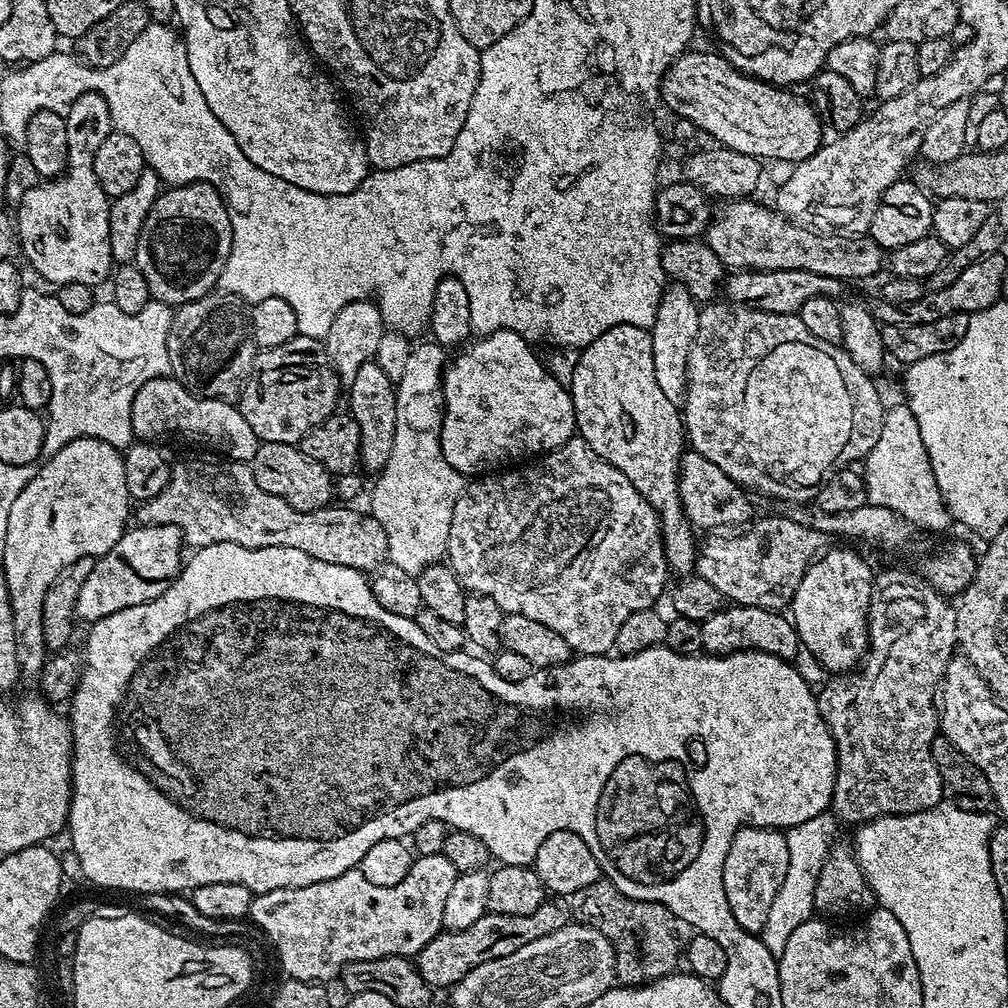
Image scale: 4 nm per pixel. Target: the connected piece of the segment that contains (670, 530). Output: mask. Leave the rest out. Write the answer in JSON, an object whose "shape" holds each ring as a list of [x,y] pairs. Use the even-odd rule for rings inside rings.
{"shape":[[[625,324],[614,326],[610,330],[606,330],[606,334],[602,334],[597,340],[586,345],[580,352],[578,366],[574,366],[574,378],[570,385],[570,391],[572,393],[572,401],[574,402],[574,414],[576,415],[576,432],[588,443],[590,450],[594,450],[594,454],[598,454],[598,458],[610,462],[610,466],[614,466],[614,470],[622,470],[622,474],[626,478],[630,478],[630,482],[634,482],[634,490],[638,490],[638,494],[642,494],[642,498],[646,498],[646,502],[650,502],[650,506],[660,518],[660,533],[664,539],[664,553],[668,559],[669,569],[673,573],[691,573],[696,567],[698,539],[696,540],[697,533],[694,531],[691,522],[689,522],[688,515],[684,513],[684,506],[680,497],[680,459],[683,458],[686,451],[684,417],[678,405],[662,394],[661,387],[658,386],[657,379],[654,376],[653,347],[651,345],[649,329],[639,328],[638,326],[626,326]]]}

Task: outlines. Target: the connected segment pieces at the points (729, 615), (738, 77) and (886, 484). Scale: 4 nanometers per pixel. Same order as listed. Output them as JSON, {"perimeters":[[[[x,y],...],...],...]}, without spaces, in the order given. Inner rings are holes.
{"perimeters":[[[[737,604],[719,608],[710,618],[700,621],[702,649],[710,656],[728,656],[732,652],[765,652],[789,662],[801,655],[802,645],[791,619],[783,611]]],[[[685,50],[679,58],[664,72],[664,81],[660,83],[660,100],[679,119],[689,120],[704,135],[713,136],[717,145],[738,150],[738,154],[746,154],[754,159],[781,160],[787,166],[801,164],[810,154],[820,148],[825,139],[825,125],[822,117],[807,99],[795,96],[795,91],[769,84],[766,80],[758,80],[755,76],[747,76],[740,72],[719,51],[692,52]]],[[[900,402],[893,408],[891,405],[885,411],[882,434],[878,434],[878,442],[874,442],[863,461],[862,471],[869,504],[894,510],[894,514],[906,518],[916,530],[925,528],[928,532],[940,532],[947,524],[953,523],[952,515],[942,498],[942,490],[938,490],[938,482],[934,480],[926,446],[922,446],[918,418],[914,418],[907,403]]]]}

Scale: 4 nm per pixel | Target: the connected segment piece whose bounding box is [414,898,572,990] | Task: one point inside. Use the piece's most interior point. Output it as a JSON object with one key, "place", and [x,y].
{"place":[444,961]}

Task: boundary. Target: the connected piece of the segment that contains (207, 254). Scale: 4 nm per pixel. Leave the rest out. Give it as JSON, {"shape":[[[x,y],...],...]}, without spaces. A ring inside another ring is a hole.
{"shape":[[[215,184],[168,186],[154,202],[138,238],[135,266],[142,270],[152,300],[169,306],[207,296],[220,283],[232,245],[230,214]]]}

